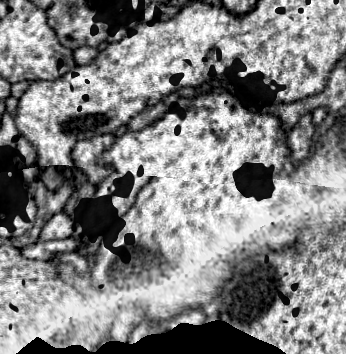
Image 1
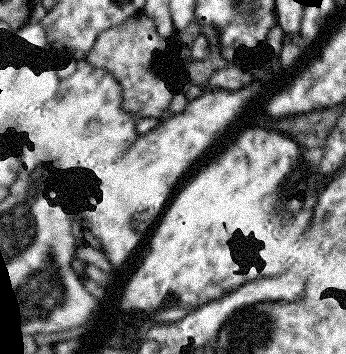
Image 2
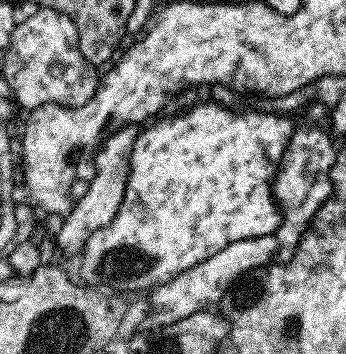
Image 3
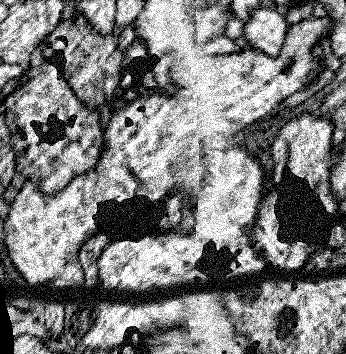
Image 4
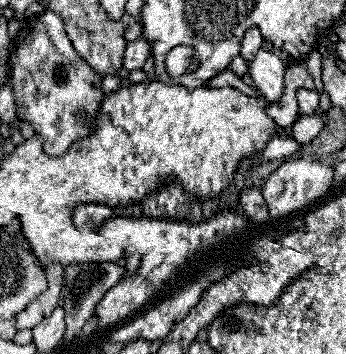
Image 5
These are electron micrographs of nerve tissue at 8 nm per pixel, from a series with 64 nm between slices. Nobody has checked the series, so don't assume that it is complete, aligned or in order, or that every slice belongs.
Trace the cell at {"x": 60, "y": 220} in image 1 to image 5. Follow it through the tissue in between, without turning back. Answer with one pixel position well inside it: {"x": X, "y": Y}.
{"x": 49, "y": 335}

